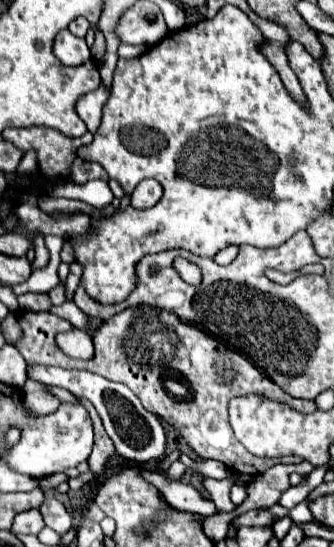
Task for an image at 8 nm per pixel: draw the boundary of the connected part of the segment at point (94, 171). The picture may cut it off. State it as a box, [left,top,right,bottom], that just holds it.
[72,159,108,184]

